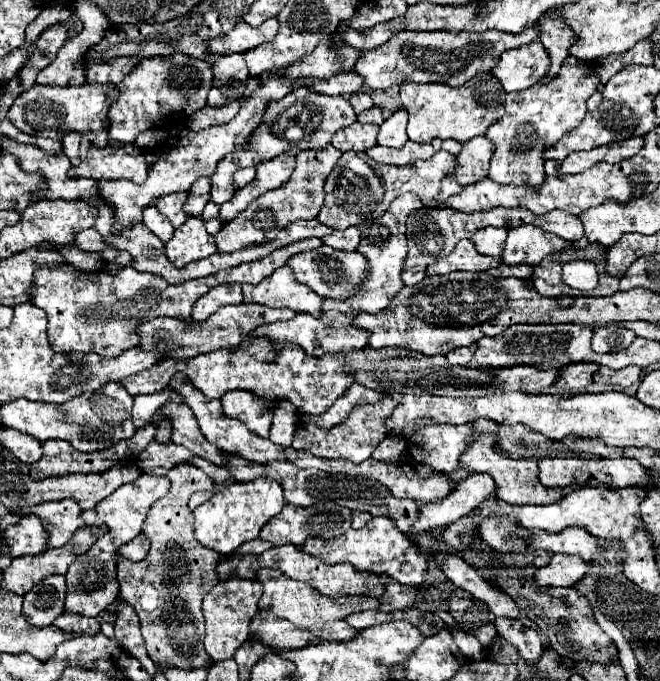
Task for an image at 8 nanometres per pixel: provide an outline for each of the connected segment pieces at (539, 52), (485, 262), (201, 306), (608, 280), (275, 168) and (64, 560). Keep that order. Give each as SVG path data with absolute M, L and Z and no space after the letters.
M534 40L532 44L506 50L500 56L498 66L492 68L492 74L502 82L506 92L516 92L534 86L548 72L548 68L548 52L540 40Z
M462 240L458 242L458 246L444 256L440 262L436 262L434 266L428 266L428 276L436 276L436 274L448 274L454 270L468 270L468 272L484 272L488 268L494 268L502 262L502 258L490 258L490 256L482 256L480 252L476 252L474 244L470 240Z
M220 284L210 288L192 308L192 320L204 322L214 314L218 308L228 304L242 304L242 290L240 284Z
M598 270L598 272L600 272L600 280L598 280L600 286L596 286L590 292L590 296L610 296L610 294L618 292L618 278L606 274L606 270Z
M282 154L282 156L268 160L266 164L260 164L256 168L256 172L258 172L256 178L242 190L238 190L230 202L221 205L220 222L224 224L230 218L236 218L238 212L242 212L254 198L260 198L262 194L286 184L290 174L294 172L294 166L296 166L296 160L290 154Z
M84 526L82 530L78 530L78 534L74 534L74 538L70 538L70 542L62 548L48 548L46 552L42 554L36 554L36 556L18 556L14 558L12 566L8 566L6 570L2 570L2 586L10 592L16 592L16 594L26 594L34 584L38 584L42 578L50 576L50 574L66 574L68 566L74 562L74 558L82 552L86 552L102 534L106 534L106 526Z

